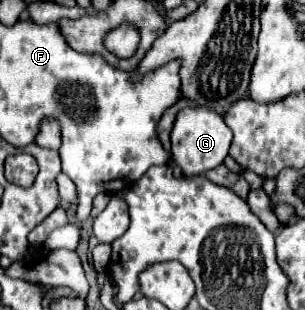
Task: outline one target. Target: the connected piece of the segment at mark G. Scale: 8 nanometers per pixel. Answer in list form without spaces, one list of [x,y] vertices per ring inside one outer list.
[[[186,107],[178,113],[172,131],[172,163],[182,169],[184,177],[196,177],[212,167],[222,165],[228,155],[232,131],[226,127],[222,115],[206,107]]]

